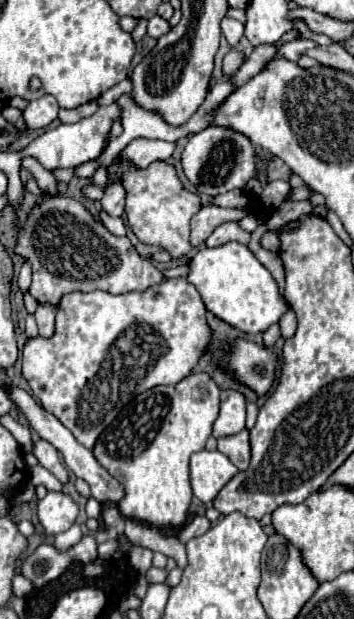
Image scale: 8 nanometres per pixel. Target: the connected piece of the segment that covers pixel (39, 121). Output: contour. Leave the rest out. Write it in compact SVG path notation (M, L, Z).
M42 96L38 100L32 100L28 108L24 110L24 120L28 128L46 128L54 120L58 120L58 104L54 96Z

